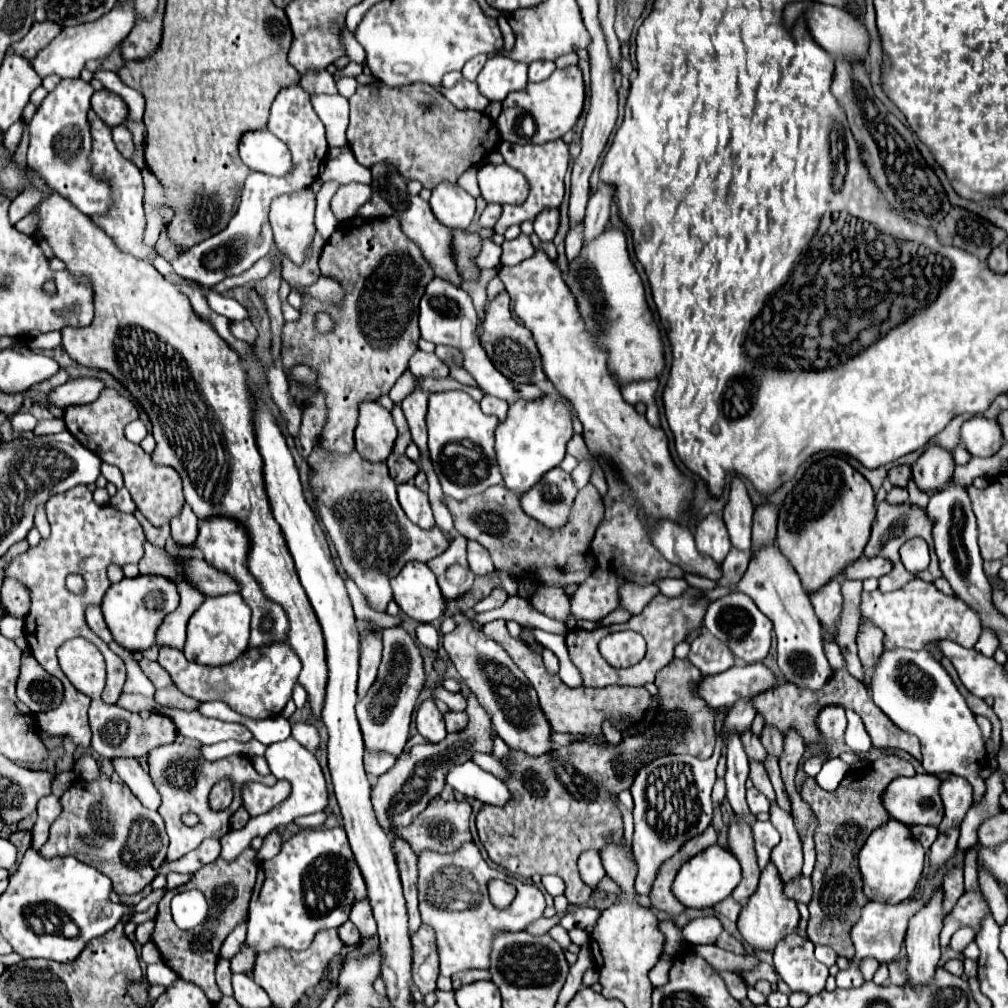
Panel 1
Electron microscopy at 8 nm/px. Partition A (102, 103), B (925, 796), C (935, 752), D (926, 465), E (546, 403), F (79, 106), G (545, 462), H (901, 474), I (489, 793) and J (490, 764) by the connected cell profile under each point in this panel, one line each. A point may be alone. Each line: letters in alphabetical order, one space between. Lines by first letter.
A
B
C
D
E G
F
H
I
J

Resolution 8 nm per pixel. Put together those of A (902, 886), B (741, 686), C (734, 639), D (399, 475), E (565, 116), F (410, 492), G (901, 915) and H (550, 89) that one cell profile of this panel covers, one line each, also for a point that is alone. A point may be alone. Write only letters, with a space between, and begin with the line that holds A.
A
B
C
D
E H
F
G

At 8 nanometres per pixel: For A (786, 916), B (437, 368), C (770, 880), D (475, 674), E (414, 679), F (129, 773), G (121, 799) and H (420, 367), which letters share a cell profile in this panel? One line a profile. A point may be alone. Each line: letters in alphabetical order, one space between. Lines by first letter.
A C
B H
D
E
F
G

